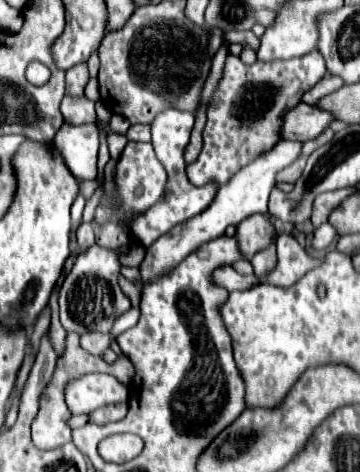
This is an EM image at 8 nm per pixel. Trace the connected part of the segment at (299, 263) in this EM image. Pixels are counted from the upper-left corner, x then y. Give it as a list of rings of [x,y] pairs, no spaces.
[[[280,234],[276,246],[278,246],[278,264],[274,270],[258,278],[258,282],[262,284],[288,288],[296,284],[306,272],[322,266],[322,258],[308,254],[292,234]]]

